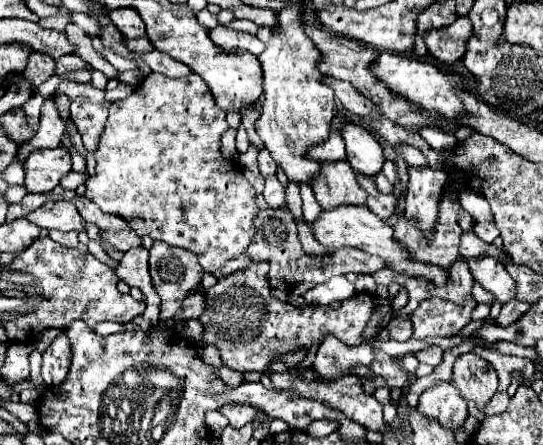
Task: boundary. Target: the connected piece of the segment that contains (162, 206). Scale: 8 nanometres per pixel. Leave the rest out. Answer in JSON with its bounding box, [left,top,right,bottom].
[86,72,256,272]

